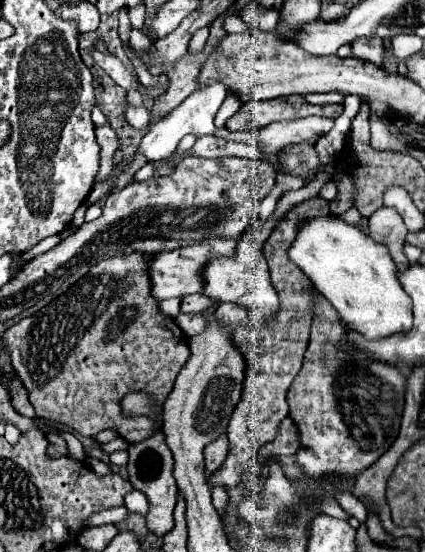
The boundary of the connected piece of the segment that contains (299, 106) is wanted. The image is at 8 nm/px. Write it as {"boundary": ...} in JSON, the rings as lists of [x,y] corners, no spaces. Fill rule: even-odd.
{"boundary":[[[279,96],[279,98],[265,100],[265,102],[243,104],[239,108],[239,112],[227,120],[225,126],[231,132],[237,132],[237,130],[259,132],[261,128],[265,128],[271,122],[307,116],[307,114],[311,114],[311,108],[323,108],[323,116],[339,116],[343,112],[341,104],[315,106],[315,104],[309,104],[303,96]]]}

